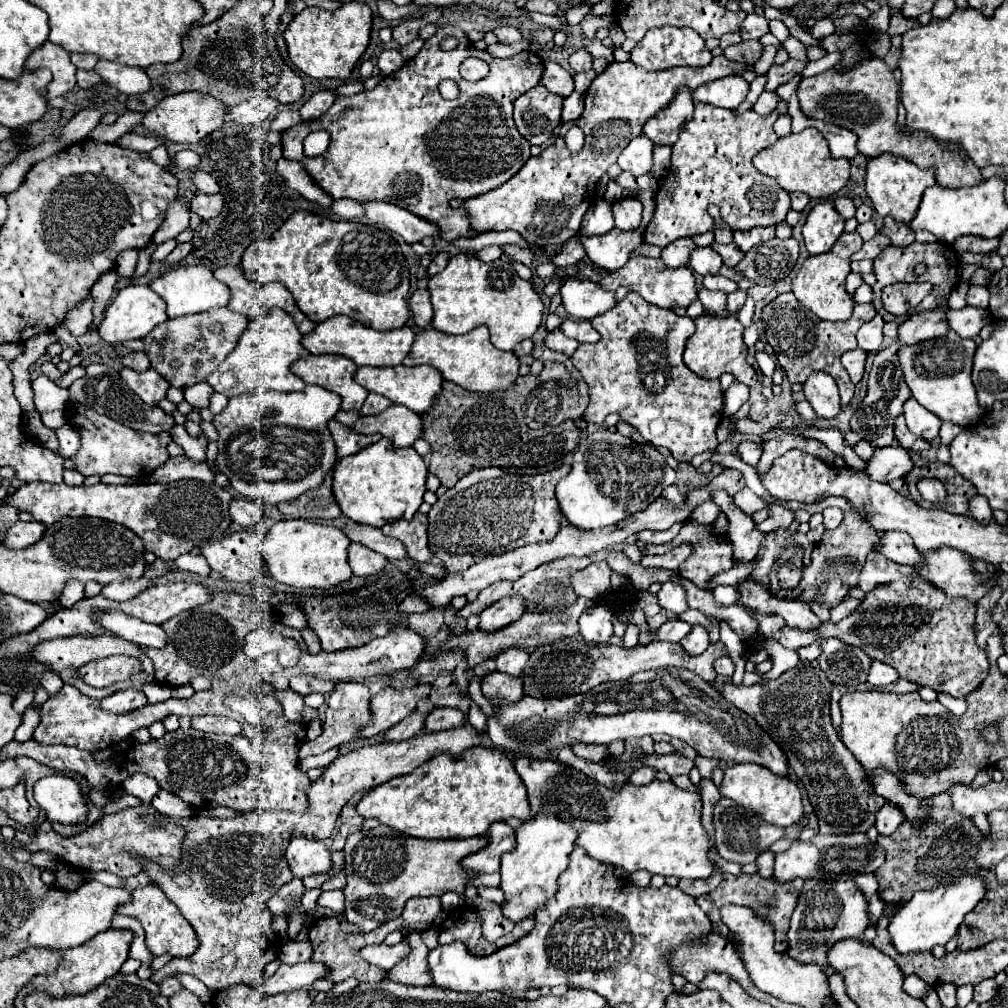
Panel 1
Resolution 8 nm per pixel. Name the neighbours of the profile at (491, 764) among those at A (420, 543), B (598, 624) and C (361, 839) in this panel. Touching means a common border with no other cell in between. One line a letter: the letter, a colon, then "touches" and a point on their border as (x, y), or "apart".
A: apart
B: apart
C: touches (426, 838)

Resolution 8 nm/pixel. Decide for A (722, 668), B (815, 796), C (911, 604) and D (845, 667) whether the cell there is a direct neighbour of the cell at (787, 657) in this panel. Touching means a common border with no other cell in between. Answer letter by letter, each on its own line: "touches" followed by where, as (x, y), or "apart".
A: apart
B: touches (782, 672)
C: touches (783, 646)
D: apart

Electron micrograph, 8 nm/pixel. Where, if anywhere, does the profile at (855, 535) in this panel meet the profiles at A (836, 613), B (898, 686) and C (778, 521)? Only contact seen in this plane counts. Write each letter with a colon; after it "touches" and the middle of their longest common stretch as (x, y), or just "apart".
A: touches (838, 601)
B: apart
C: apart

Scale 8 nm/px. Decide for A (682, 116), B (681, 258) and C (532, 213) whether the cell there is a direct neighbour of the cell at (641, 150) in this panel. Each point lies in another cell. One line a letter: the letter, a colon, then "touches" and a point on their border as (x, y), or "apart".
A: touches (648, 139)
B: apart
C: touches (627, 144)

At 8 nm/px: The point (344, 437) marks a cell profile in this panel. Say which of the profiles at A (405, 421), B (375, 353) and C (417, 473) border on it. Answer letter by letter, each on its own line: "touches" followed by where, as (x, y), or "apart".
A: touches (364, 434)
B: apart
C: touches (360, 450)

